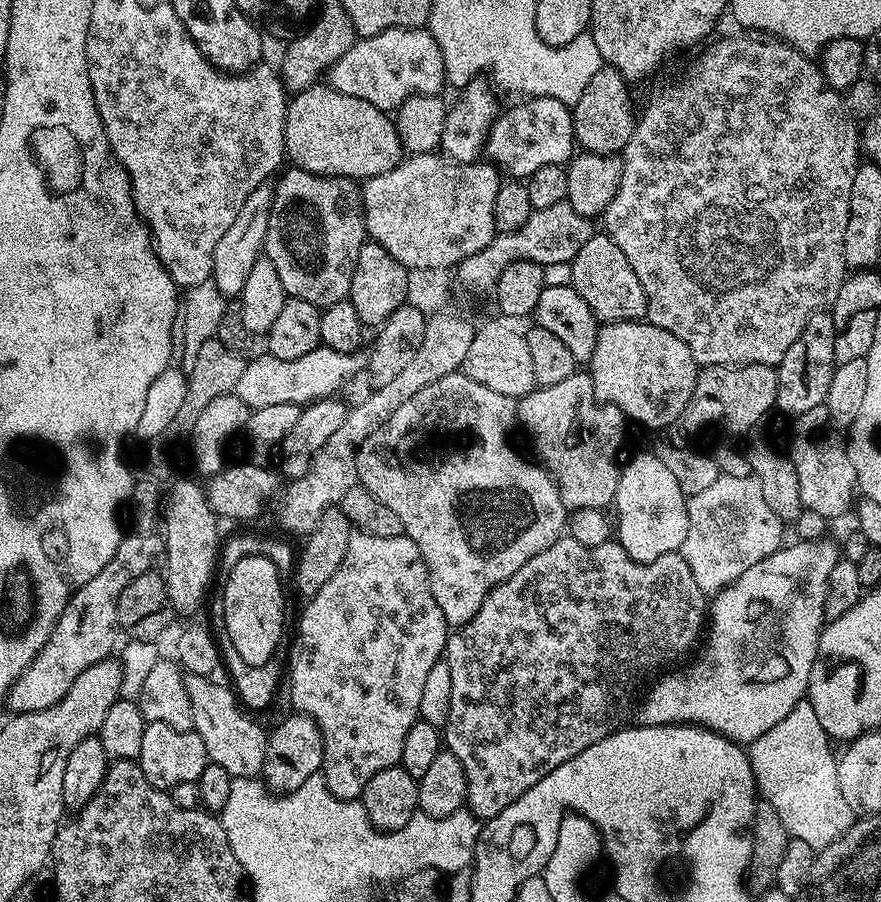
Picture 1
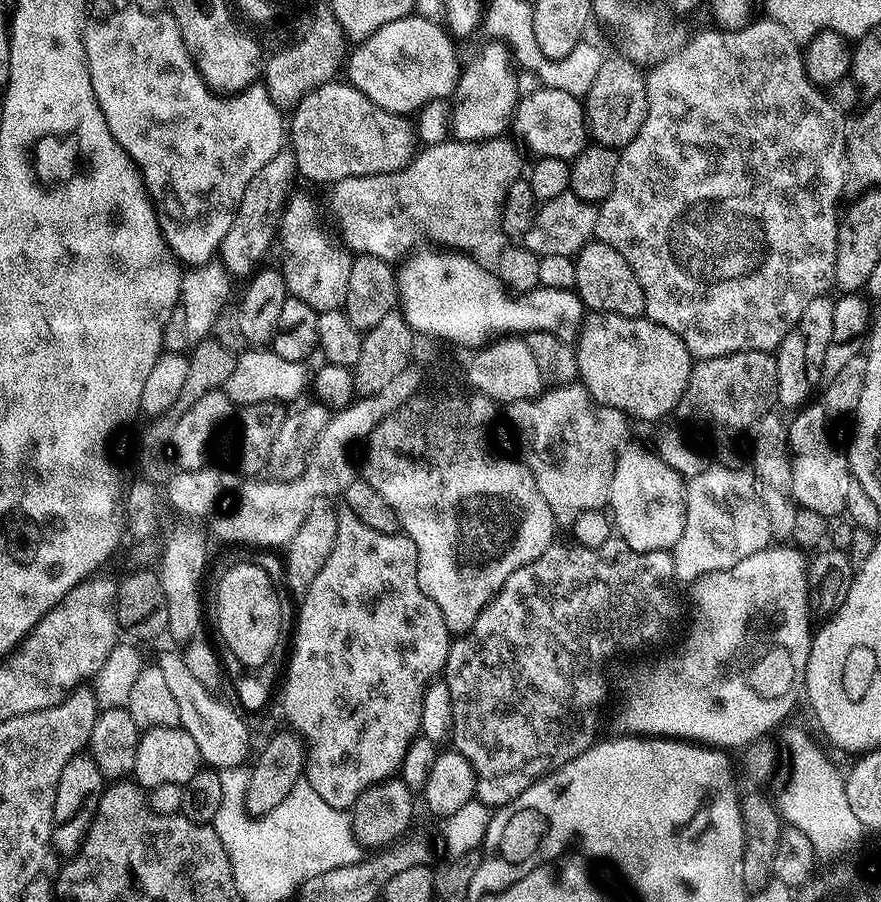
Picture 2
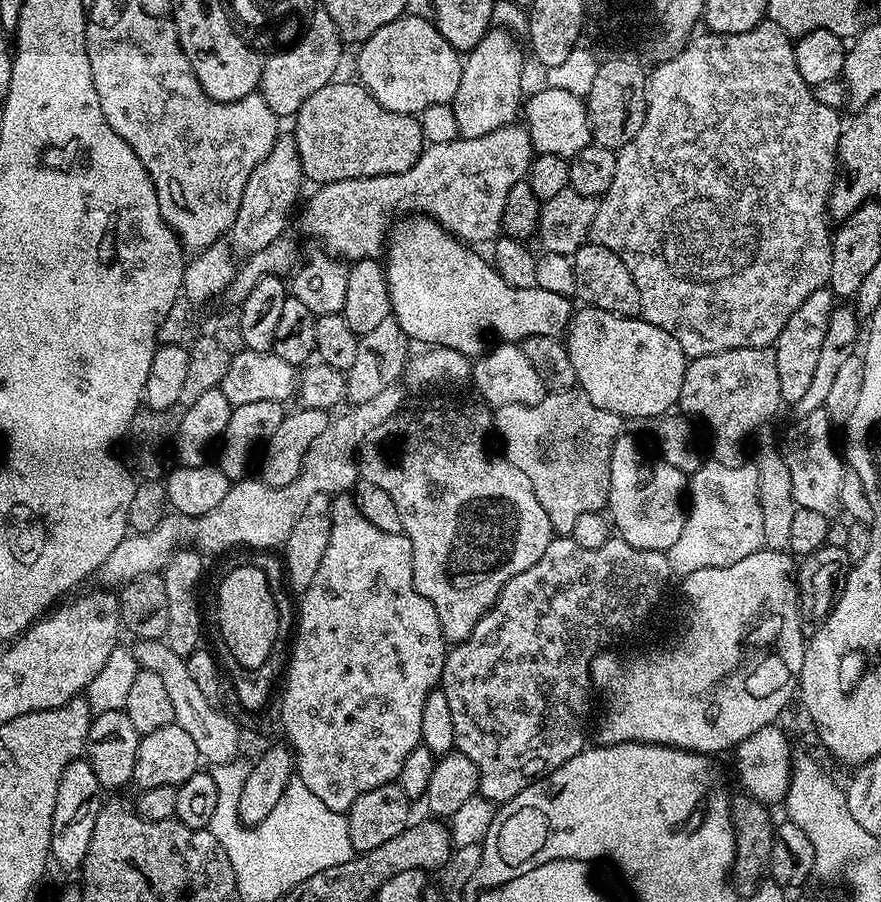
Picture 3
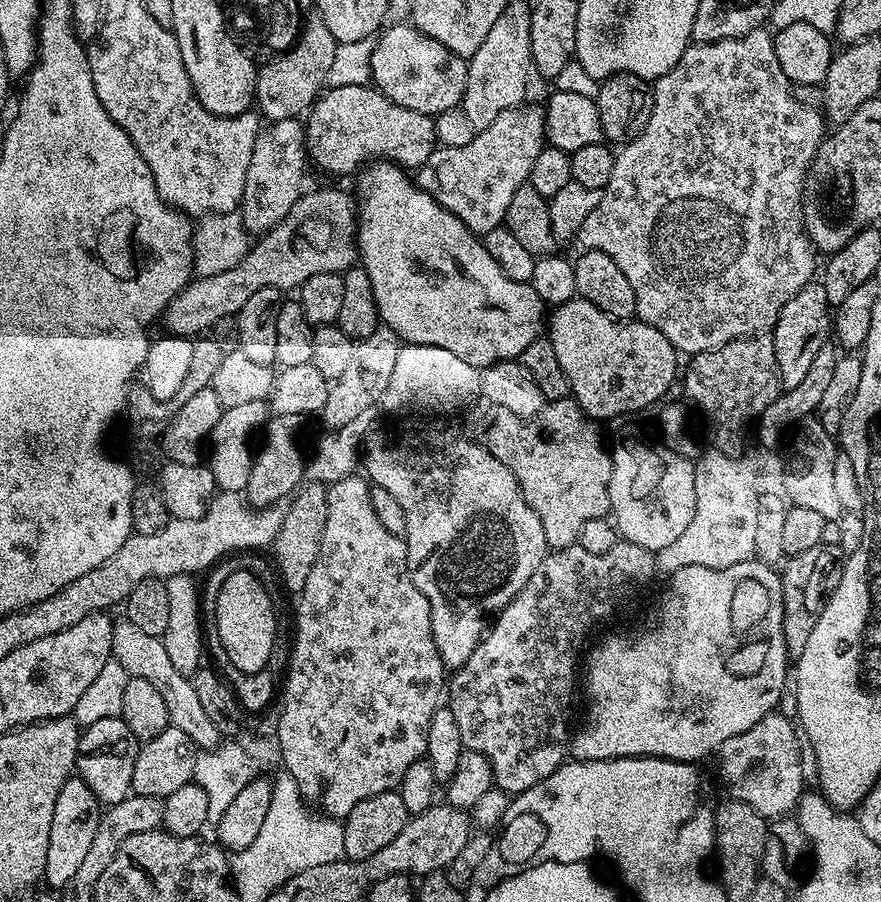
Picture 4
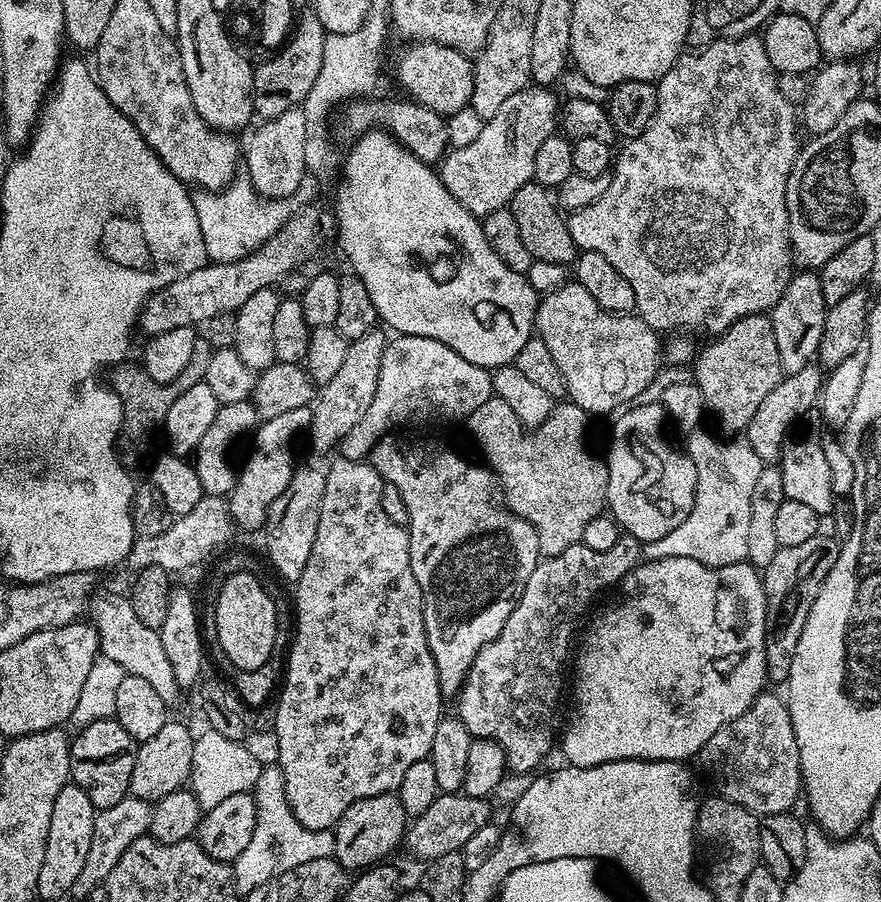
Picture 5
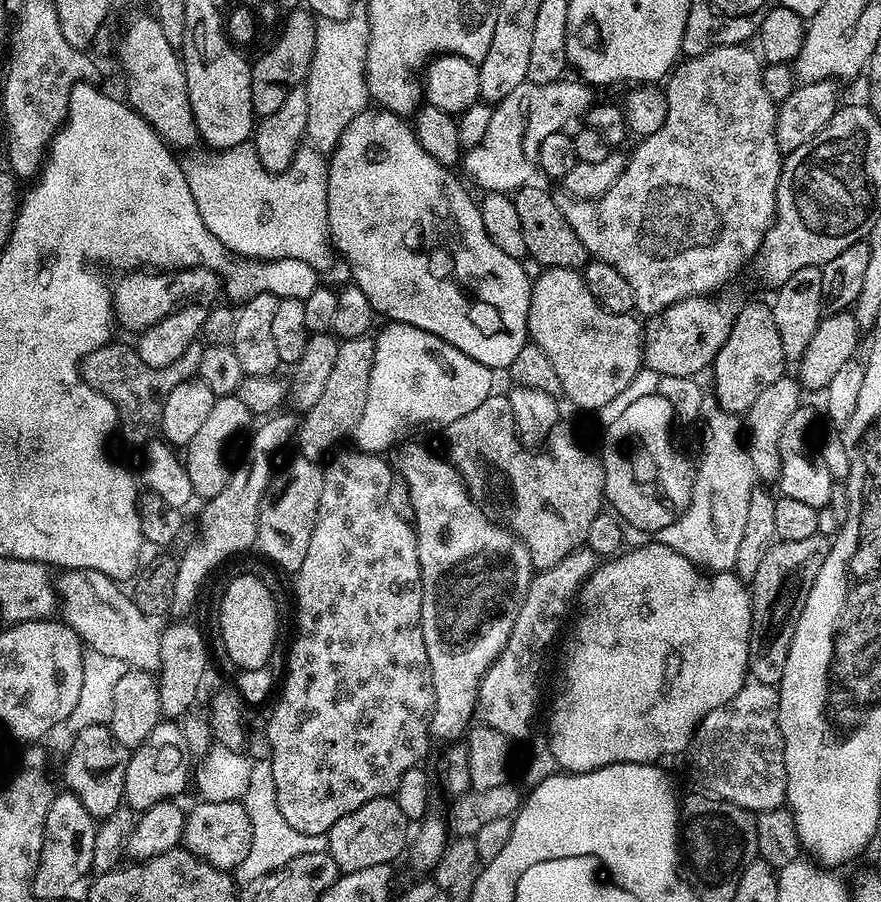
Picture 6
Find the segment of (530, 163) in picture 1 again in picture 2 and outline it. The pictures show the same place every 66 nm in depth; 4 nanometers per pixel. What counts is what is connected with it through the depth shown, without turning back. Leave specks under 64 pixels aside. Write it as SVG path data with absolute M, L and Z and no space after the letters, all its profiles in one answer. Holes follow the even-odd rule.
M536 86L533 92L525 91L516 101L510 128L513 133L516 131L515 139L525 149L528 147L536 158L545 156L571 162L590 140L588 117L584 115L581 97L566 94L566 90L557 88Z

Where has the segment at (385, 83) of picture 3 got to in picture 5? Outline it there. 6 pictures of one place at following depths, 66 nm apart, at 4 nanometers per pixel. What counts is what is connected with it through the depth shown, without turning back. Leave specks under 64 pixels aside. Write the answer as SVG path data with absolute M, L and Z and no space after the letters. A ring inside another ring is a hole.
M412 42L407 45L408 49L400 56L396 64L396 80L404 87L403 95L416 101L416 103L434 110L442 117L453 116L458 110L469 107L472 102L474 90L474 74L472 73L473 61L464 53L454 50L450 46L441 44L426 44Z

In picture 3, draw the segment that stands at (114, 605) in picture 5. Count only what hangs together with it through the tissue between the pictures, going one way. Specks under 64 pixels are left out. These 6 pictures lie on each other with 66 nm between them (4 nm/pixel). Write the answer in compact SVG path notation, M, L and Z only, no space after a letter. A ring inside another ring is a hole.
M136 640L134 651L136 661L143 671L153 672L158 674L158 678L162 678L170 703L174 706L174 722L182 726L182 730L186 730L190 738L194 738L194 746L198 746L201 761L213 766L237 759L241 725L236 725L226 713L219 712L221 709L217 705L206 702L202 690L198 690L194 678L190 678L187 659L174 654L174 650L170 650L164 640Z

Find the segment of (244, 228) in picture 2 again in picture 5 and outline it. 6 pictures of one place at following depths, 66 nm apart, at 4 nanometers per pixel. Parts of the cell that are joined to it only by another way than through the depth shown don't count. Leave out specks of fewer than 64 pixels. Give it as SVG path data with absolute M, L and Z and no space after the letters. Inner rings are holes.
M300 106L258 124L244 148L244 167L255 190L265 199L289 199L305 179L306 117Z

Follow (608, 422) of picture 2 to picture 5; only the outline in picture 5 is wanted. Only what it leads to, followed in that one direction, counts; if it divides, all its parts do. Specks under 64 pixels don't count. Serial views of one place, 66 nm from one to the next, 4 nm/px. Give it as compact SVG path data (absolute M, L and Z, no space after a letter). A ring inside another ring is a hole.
M495 394L466 418L468 432L472 435L477 450L484 455L483 463L498 478L503 503L508 511L534 526L540 551L544 556L562 554L562 550L581 543L582 530L586 530L592 519L602 515L608 502L608 465L601 457L599 460L588 445L588 420L589 413L584 412L577 404L560 402L553 407L546 422L526 430L518 414L514 414L514 410L506 406L504 399Z

